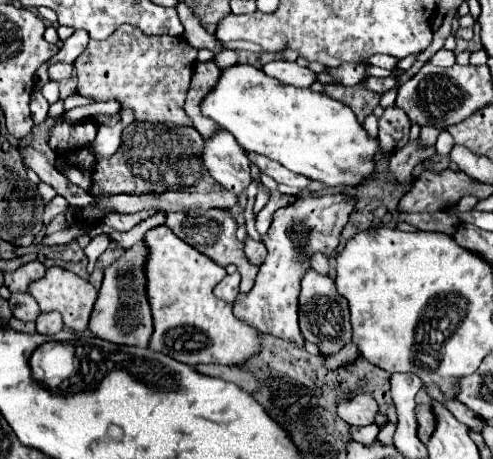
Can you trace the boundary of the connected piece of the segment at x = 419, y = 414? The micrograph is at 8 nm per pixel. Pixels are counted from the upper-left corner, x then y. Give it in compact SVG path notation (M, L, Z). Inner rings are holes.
M416 405L416 419L418 419L418 439L422 443L428 443L428 423L434 423L430 405Z

